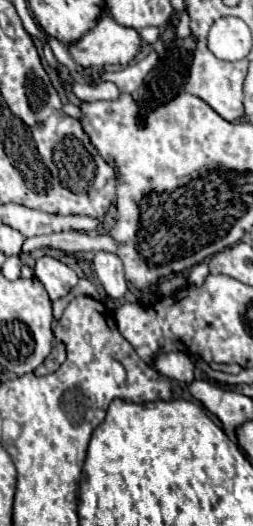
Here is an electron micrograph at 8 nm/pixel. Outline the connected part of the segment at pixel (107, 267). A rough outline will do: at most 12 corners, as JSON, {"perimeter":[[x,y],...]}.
{"perimeter":[[94,255],[94,273],[104,291],[120,299],[128,291],[118,255]]}

